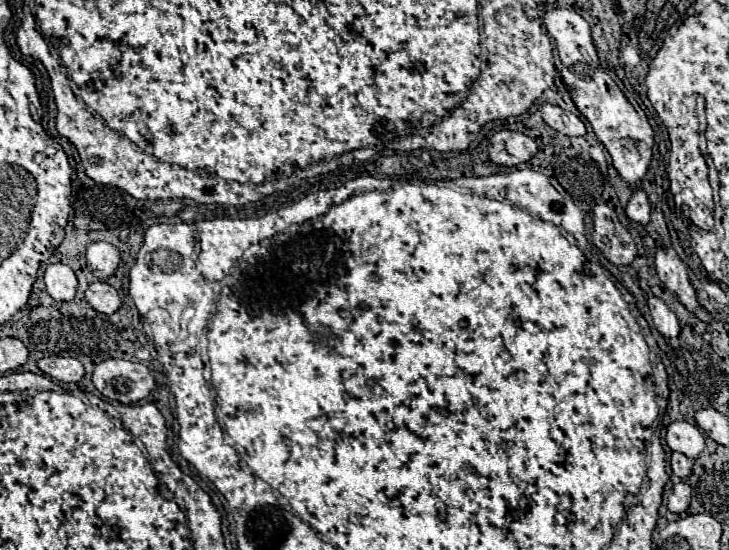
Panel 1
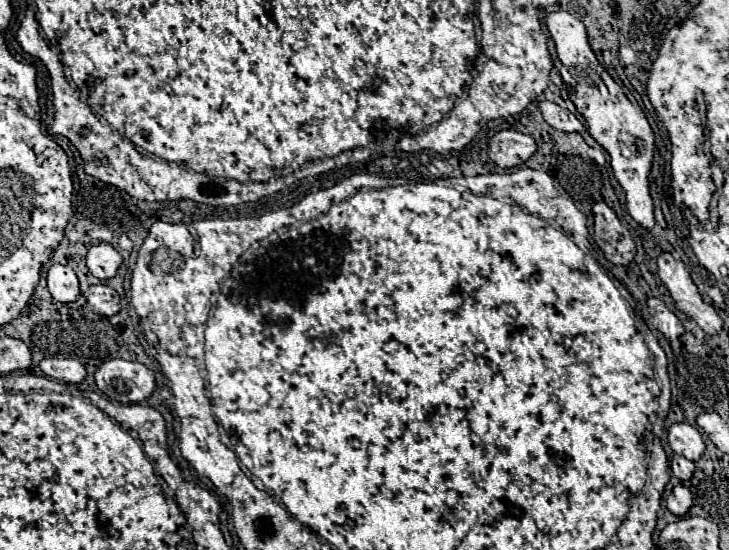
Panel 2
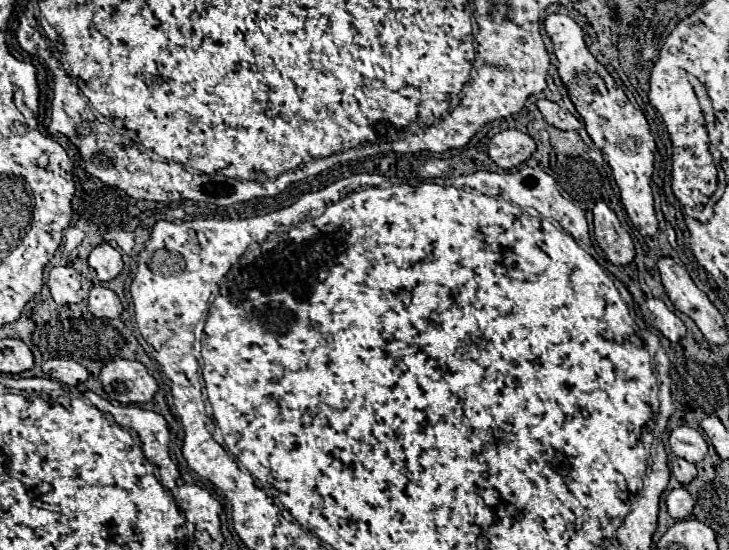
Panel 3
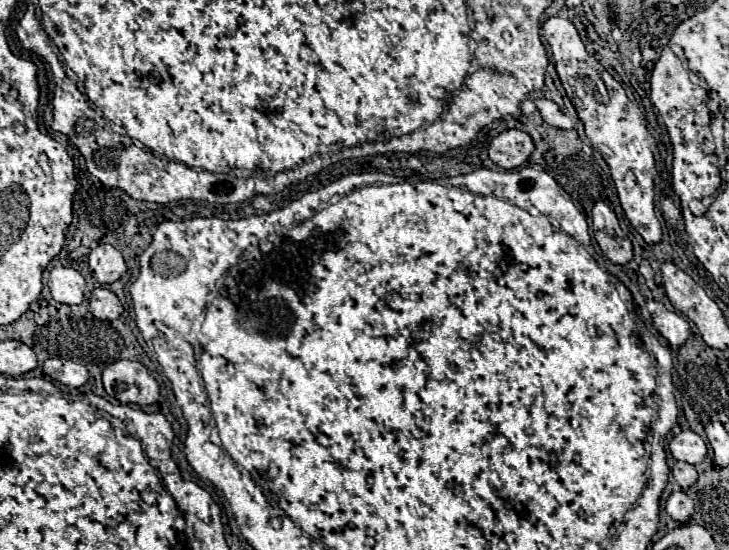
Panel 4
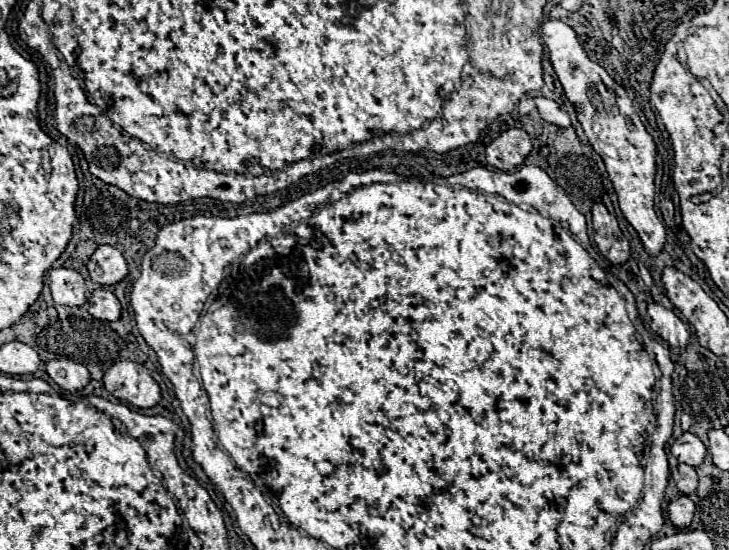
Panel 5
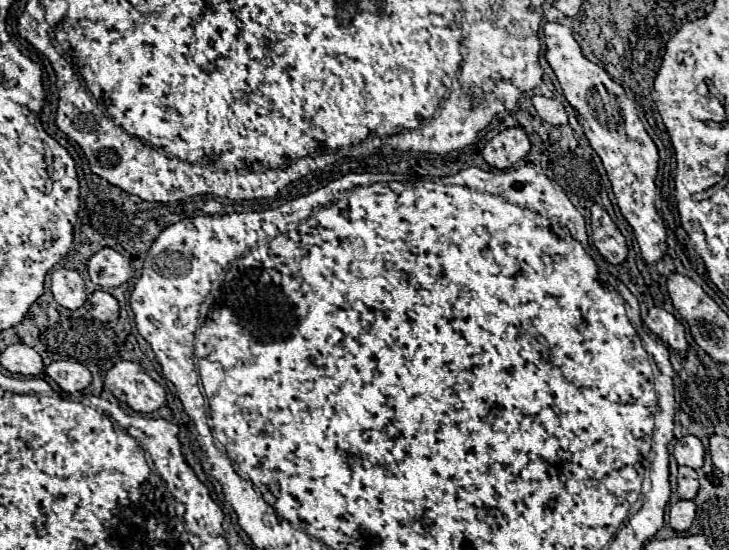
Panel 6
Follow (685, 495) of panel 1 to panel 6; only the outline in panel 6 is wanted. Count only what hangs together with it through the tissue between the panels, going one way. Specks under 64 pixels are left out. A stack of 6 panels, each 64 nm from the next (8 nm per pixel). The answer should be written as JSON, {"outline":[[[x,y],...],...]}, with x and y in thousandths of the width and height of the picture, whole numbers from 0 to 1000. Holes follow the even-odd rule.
{"outline":[[[930,909],[927,916],[919,920],[919,935],[916,935],[919,938],[919,956],[927,967],[938,967],[949,956],[952,935],[955,935],[955,924],[952,924],[949,909]]]}

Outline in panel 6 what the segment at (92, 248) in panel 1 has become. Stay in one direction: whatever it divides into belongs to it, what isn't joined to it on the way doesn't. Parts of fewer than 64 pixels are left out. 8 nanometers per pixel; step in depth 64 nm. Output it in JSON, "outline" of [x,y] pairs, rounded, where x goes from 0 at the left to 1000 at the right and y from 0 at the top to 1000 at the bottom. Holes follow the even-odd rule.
{"outline":[[[154,451],[134,455],[121,476],[123,509],[140,524],[170,516],[181,502],[181,480],[165,458]]]}

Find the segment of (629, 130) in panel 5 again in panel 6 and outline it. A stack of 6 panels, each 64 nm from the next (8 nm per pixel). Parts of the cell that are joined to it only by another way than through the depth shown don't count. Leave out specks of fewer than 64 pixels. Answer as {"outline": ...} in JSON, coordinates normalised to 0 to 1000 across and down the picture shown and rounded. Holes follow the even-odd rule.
{"outline":[[[749,40],[743,51],[749,80],[749,109],[757,120],[776,182],[790,196],[793,222],[809,258],[809,265],[823,284],[829,309],[837,324],[848,378],[853,393],[870,418],[870,429],[878,444],[881,469],[886,476],[900,476],[914,458],[914,411],[903,393],[897,360],[900,360],[900,313],[903,313],[903,273],[889,240],[883,236],[872,185],[864,182],[850,153],[845,153],[829,124],[812,116],[801,98],[782,51],[765,40]]]}

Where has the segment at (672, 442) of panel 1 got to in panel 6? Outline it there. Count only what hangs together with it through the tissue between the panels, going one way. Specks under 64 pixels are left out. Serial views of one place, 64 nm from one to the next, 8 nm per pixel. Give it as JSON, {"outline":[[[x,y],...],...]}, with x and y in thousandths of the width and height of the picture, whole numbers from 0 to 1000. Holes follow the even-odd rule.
{"outline":[[[938,793],[927,804],[925,811],[925,833],[930,844],[947,847],[947,851],[960,851],[966,844],[966,811],[955,793]]]}

